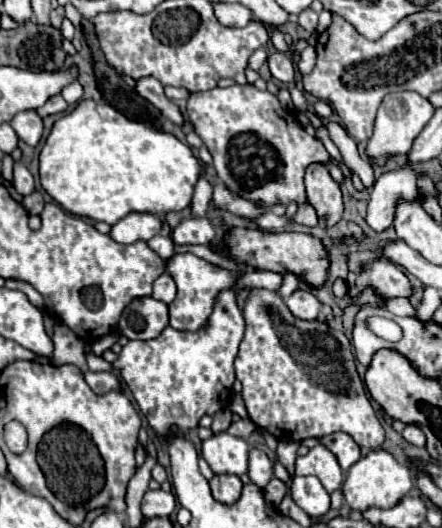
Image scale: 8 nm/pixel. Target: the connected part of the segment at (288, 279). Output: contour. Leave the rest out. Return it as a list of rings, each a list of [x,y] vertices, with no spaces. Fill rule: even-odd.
[[[287,273],[287,275],[283,277],[283,285],[281,285],[279,293],[281,293],[283,297],[289,297],[289,295],[291,295],[291,293],[297,289],[297,283],[299,283],[297,275],[293,275],[293,273]]]

